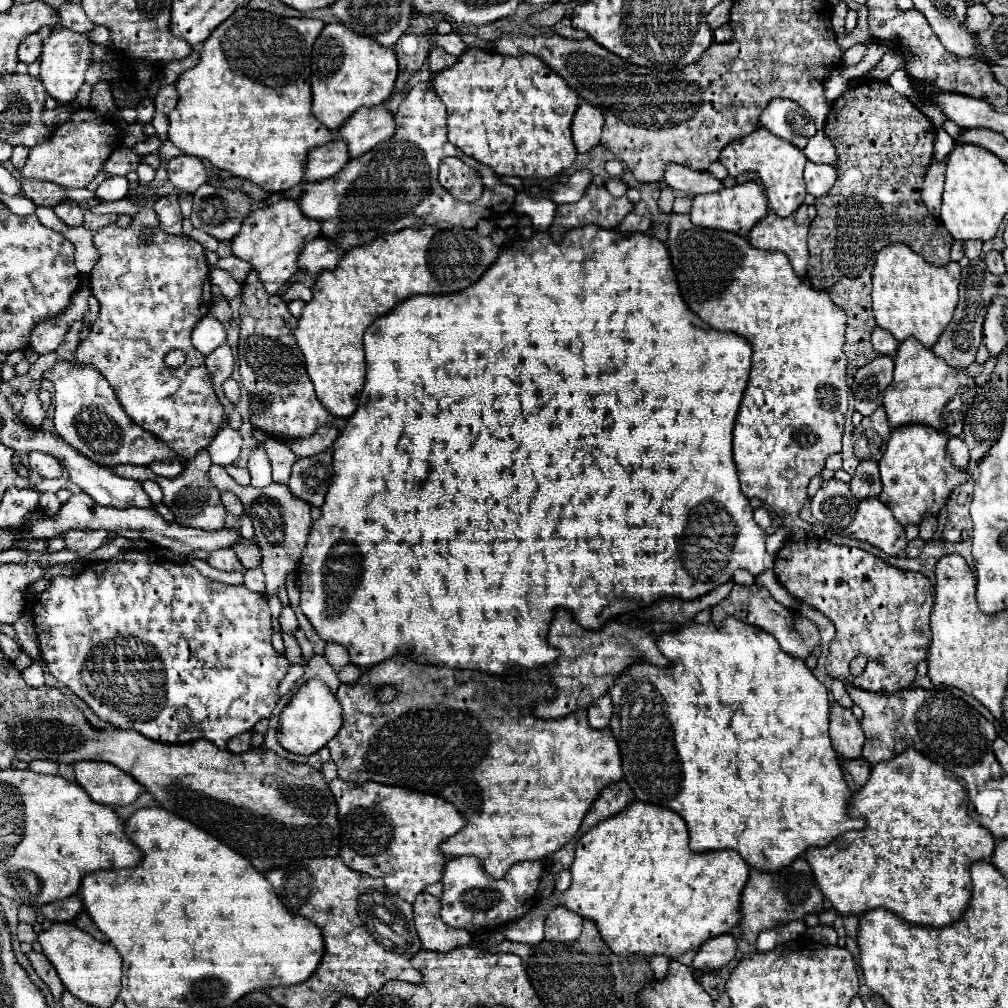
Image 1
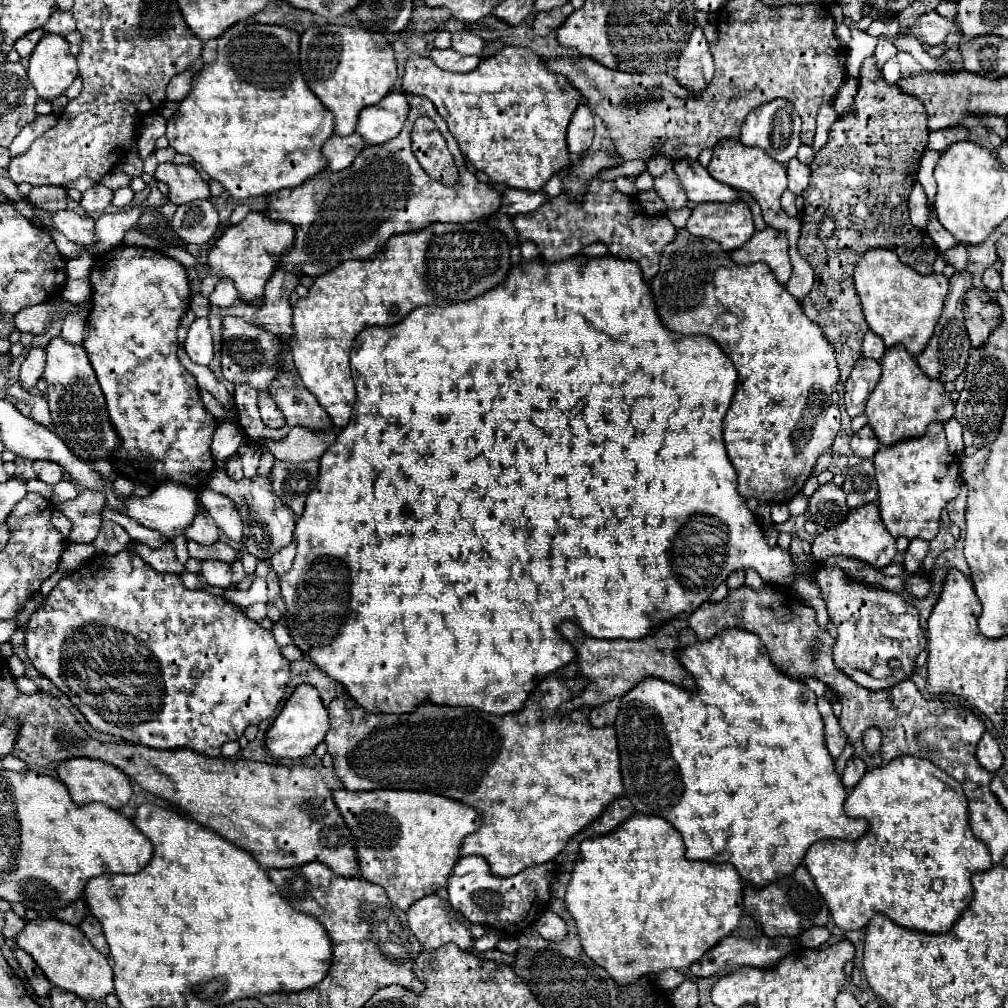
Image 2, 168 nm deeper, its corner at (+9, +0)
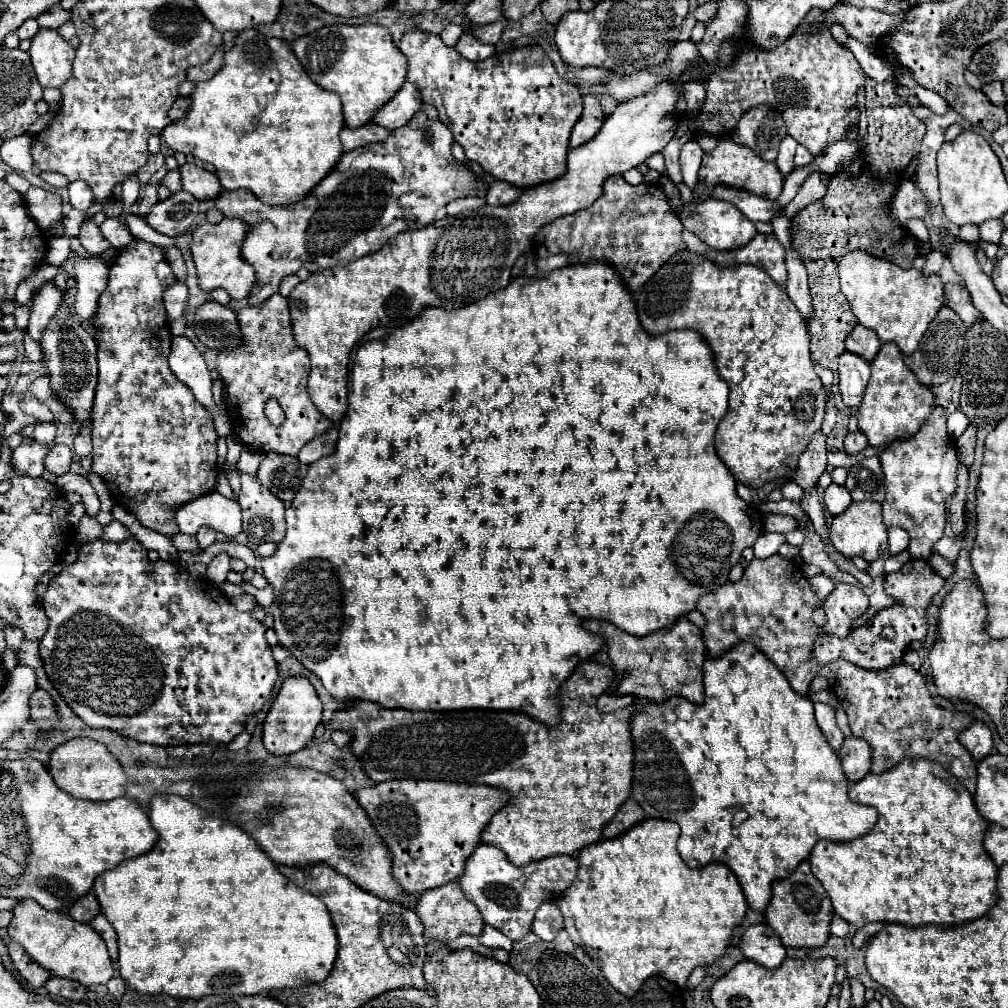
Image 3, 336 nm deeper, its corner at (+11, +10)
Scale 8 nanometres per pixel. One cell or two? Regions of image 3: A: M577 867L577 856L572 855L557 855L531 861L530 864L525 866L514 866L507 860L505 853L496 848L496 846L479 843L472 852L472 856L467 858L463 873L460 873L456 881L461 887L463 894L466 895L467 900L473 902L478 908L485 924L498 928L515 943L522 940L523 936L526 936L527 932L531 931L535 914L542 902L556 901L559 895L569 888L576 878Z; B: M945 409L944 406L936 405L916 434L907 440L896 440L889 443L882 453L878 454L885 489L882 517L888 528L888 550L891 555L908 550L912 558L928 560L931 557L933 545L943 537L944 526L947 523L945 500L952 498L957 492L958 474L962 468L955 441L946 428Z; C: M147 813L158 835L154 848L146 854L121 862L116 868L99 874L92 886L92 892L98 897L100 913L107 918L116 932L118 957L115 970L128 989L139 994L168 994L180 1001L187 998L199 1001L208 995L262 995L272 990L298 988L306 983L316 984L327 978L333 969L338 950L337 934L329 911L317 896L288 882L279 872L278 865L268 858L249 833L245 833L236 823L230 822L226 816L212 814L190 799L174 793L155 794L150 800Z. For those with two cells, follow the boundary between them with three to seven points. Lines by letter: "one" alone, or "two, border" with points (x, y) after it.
A: one
B: two, border (888, 529), (896, 526), (904, 529), (908, 533), (908, 549)
C: one

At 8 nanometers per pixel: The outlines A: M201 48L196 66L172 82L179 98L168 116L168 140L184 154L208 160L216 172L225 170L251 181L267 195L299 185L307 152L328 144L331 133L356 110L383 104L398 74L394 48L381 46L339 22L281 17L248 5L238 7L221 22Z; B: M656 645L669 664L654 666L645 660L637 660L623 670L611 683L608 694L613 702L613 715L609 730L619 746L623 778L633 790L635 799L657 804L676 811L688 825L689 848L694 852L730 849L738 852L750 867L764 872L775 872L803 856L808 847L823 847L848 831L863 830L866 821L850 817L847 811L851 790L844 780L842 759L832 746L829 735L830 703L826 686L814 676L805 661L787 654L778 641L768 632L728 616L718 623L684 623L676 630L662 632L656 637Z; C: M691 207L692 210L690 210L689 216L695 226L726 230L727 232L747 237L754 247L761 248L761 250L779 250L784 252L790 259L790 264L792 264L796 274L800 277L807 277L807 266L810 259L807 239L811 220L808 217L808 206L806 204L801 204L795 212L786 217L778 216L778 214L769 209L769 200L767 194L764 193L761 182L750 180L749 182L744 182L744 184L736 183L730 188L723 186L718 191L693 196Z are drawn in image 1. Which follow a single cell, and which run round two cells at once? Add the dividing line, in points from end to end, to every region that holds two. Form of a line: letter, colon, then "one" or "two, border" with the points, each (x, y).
A: two, border (326, 23), (315, 38), (310, 55), (310, 109), (331, 132)
B: one
C: two, border (769, 209), (751, 228), (747, 236)

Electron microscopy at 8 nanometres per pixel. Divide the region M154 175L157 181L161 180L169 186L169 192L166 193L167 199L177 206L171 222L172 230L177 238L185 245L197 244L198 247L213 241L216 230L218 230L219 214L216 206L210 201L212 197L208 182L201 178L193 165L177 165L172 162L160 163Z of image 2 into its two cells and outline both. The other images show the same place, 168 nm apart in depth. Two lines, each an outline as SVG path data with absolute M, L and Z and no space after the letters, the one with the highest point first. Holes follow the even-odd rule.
M160 163L154 175L157 181L169 186L166 196L175 206L212 198L208 182L201 178L193 165Z
M210 199L177 206L171 226L177 238L186 244L205 245L214 240L219 214Z

